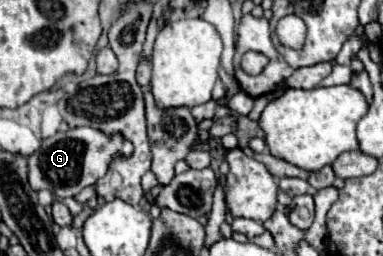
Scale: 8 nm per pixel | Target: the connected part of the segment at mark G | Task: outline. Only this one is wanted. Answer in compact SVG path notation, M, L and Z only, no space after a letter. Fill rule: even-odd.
M82 126L68 132L58 132L42 140L42 146L28 158L28 182L32 190L50 190L58 198L78 194L82 188L92 186L102 174L106 174L110 158L116 152L130 154L132 146L122 136L106 136L94 128Z

